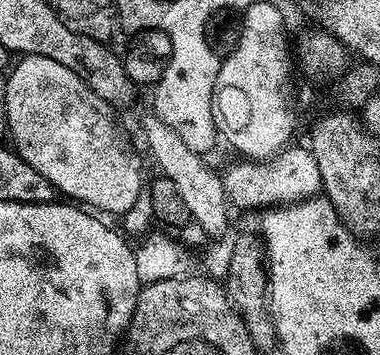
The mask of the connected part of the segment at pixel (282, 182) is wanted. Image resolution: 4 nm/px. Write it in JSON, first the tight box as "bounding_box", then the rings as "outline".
{"bounding_box":[221,147,322,210],"outline":[[[288,147],[272,163],[258,166],[254,163],[242,163],[246,165],[234,165],[227,173],[221,174],[222,186],[226,189],[226,200],[235,210],[258,209],[274,207],[277,205],[293,205],[296,201],[306,202],[310,197],[317,198],[322,193],[322,180],[320,179],[320,167],[316,167],[316,159],[311,155],[309,148],[294,149]]]}

